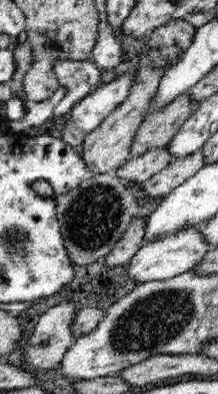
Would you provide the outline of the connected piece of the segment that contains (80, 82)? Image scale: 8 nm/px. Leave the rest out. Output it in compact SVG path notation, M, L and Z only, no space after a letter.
M61 58L53 62L53 72L59 86L65 88L64 98L54 109L55 119L62 120L83 98L97 87L101 70L94 61Z

